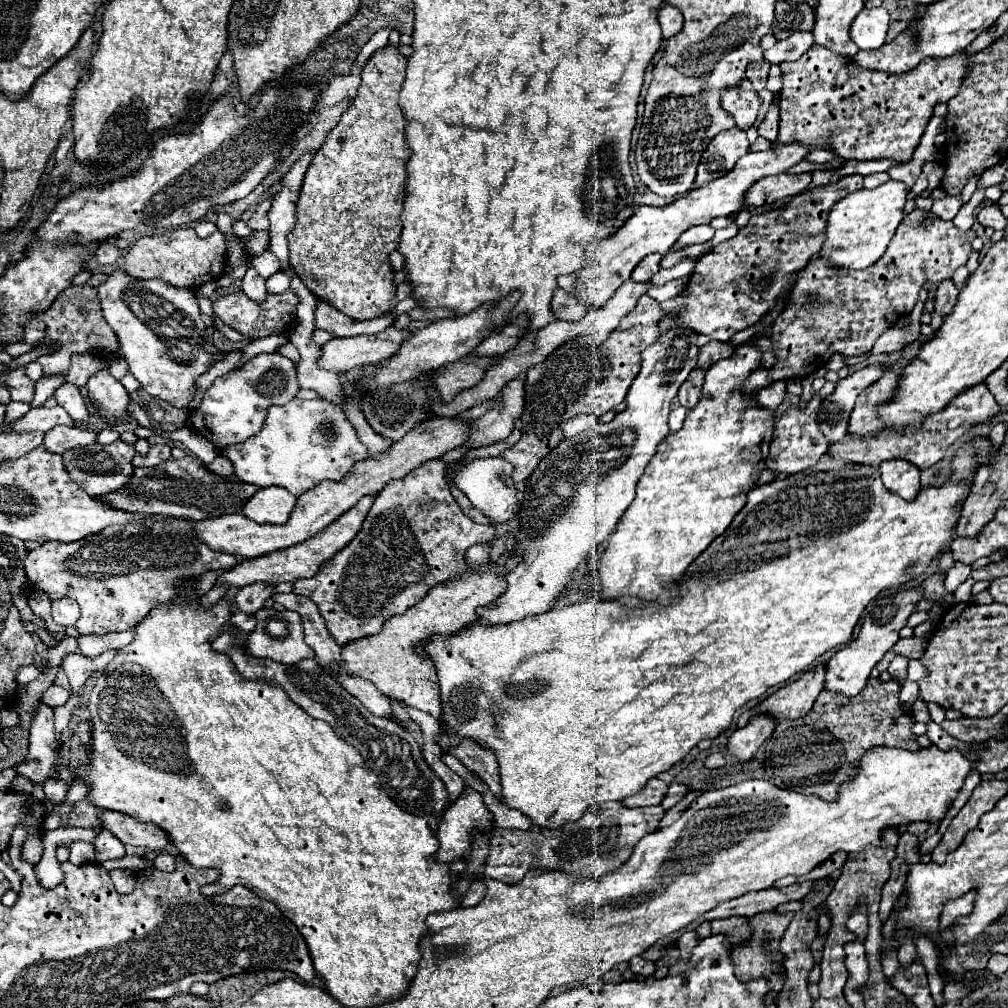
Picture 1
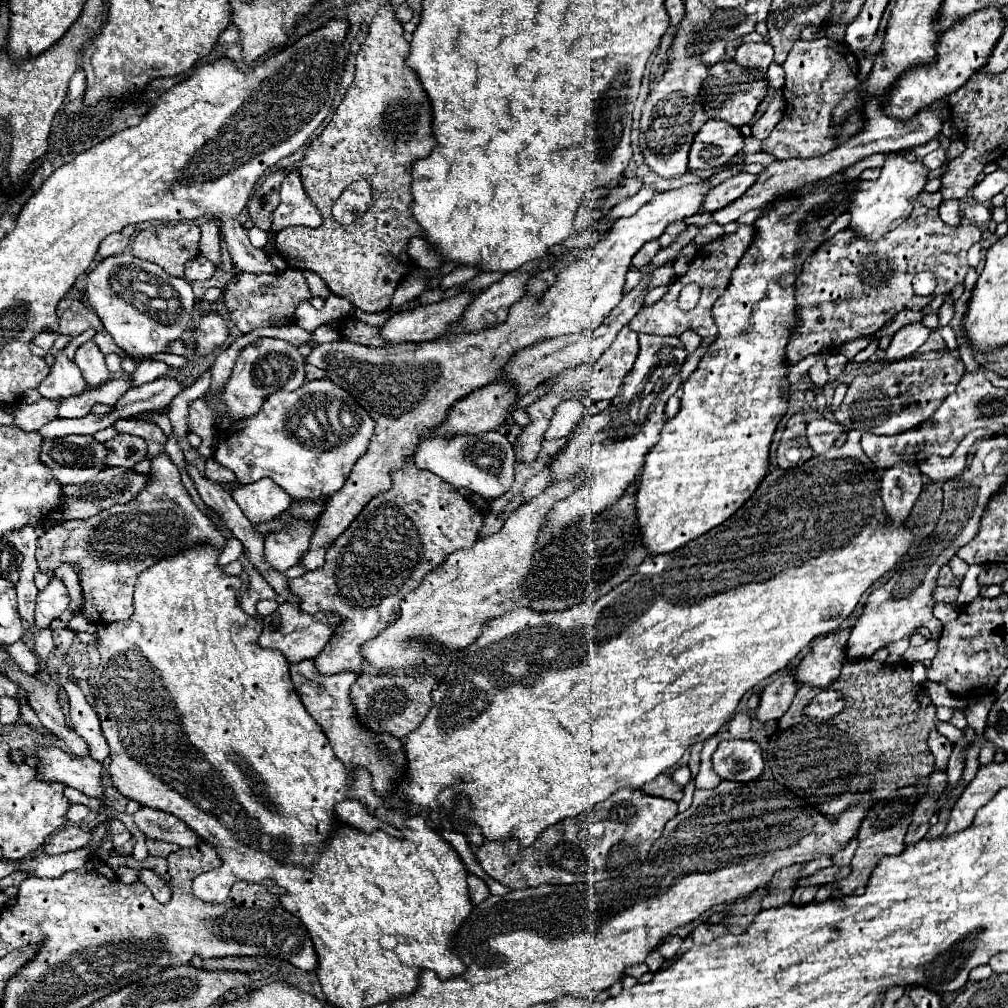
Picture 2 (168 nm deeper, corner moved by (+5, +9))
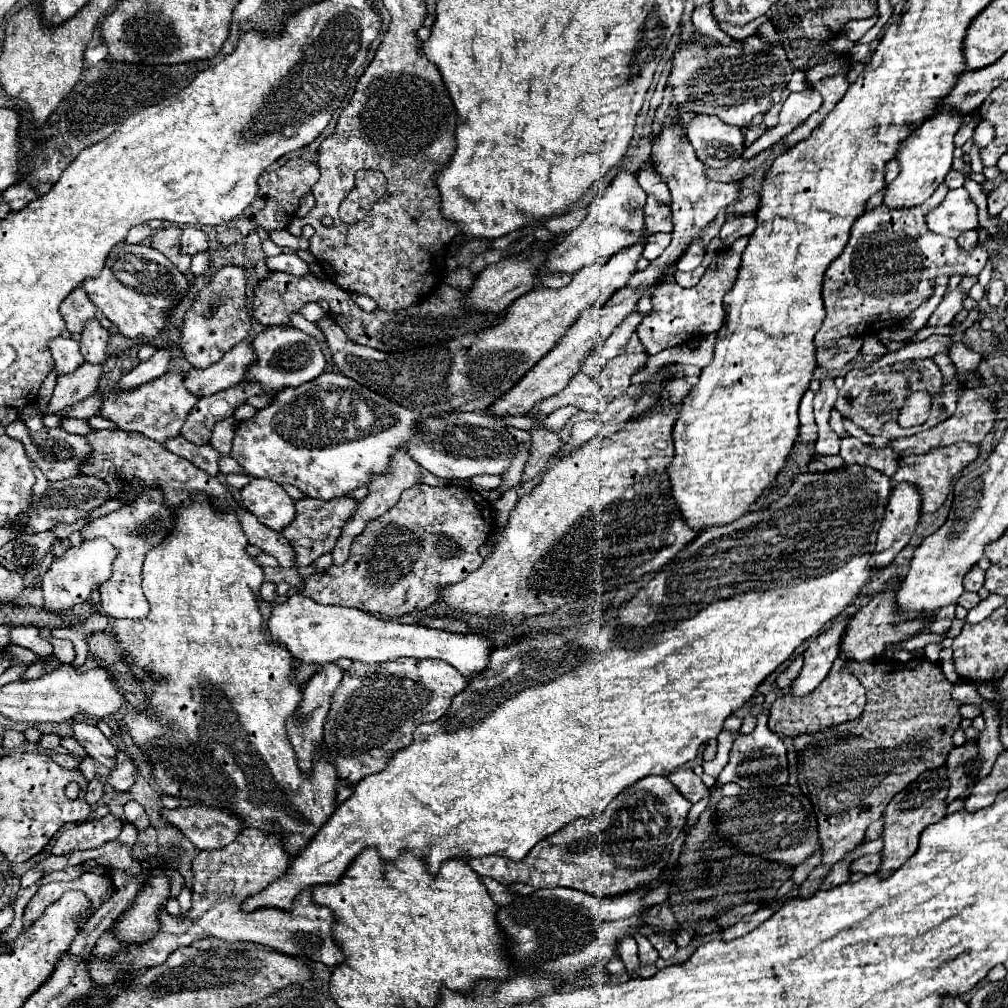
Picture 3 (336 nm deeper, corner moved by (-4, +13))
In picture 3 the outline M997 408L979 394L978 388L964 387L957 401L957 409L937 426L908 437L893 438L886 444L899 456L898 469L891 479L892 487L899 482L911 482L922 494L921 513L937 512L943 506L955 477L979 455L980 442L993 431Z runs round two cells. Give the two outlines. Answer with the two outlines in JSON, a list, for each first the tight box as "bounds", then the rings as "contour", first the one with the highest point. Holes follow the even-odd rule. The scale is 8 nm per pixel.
[{"bounds":[886,387,996,457],"contour":[[[964,387],[957,401],[957,409],[949,418],[944,419],[937,426],[929,427],[929,429],[914,435],[890,439],[886,446],[899,457],[906,457],[910,454],[926,454],[930,453],[930,450],[942,449],[942,447],[953,446],[962,442],[971,444],[971,446],[979,446],[986,434],[993,431],[996,414],[996,406],[988,398],[979,394],[978,388]]]},{"bounds":[891,443,981,513],"contour":[[[957,443],[953,446],[945,446],[942,449],[930,450],[930,453],[899,457],[898,469],[891,479],[892,487],[899,482],[911,482],[919,488],[922,494],[921,513],[937,512],[940,506],[943,506],[949,490],[952,488],[955,477],[960,472],[981,455],[979,446],[971,446],[968,443]]]}]

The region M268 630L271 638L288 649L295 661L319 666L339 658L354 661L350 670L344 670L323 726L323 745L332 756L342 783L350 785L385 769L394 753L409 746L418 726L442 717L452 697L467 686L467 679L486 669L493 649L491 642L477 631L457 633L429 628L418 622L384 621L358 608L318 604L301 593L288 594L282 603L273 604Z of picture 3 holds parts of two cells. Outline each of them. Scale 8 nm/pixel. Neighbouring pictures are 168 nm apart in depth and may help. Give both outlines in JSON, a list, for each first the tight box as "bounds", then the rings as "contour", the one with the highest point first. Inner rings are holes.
[{"bounds":[268,594,493,678],"contour":[[[288,594],[282,603],[272,607],[271,615],[268,620],[268,630],[271,638],[279,645],[284,646],[294,656],[295,661],[304,664],[316,664],[322,666],[328,662],[335,662],[339,658],[349,658],[351,661],[361,662],[363,664],[381,664],[396,660],[402,657],[416,659],[435,659],[442,660],[454,666],[458,673],[471,678],[473,674],[486,669],[489,657],[493,647],[491,642],[484,638],[479,632],[457,633],[448,630],[429,628],[429,626],[419,625],[419,623],[406,624],[393,621],[384,621],[376,616],[372,616],[368,611],[346,606],[325,606],[318,604],[311,598],[299,594]]]},{"bounds":[323,657,466,784],"contour":[[[402,657],[381,664],[354,661],[350,670],[344,670],[323,726],[323,745],[332,756],[332,762],[338,769],[342,783],[357,784],[366,776],[385,769],[394,753],[409,746],[416,728],[442,717],[450,706],[452,697],[466,686],[466,677],[442,660]]]}]

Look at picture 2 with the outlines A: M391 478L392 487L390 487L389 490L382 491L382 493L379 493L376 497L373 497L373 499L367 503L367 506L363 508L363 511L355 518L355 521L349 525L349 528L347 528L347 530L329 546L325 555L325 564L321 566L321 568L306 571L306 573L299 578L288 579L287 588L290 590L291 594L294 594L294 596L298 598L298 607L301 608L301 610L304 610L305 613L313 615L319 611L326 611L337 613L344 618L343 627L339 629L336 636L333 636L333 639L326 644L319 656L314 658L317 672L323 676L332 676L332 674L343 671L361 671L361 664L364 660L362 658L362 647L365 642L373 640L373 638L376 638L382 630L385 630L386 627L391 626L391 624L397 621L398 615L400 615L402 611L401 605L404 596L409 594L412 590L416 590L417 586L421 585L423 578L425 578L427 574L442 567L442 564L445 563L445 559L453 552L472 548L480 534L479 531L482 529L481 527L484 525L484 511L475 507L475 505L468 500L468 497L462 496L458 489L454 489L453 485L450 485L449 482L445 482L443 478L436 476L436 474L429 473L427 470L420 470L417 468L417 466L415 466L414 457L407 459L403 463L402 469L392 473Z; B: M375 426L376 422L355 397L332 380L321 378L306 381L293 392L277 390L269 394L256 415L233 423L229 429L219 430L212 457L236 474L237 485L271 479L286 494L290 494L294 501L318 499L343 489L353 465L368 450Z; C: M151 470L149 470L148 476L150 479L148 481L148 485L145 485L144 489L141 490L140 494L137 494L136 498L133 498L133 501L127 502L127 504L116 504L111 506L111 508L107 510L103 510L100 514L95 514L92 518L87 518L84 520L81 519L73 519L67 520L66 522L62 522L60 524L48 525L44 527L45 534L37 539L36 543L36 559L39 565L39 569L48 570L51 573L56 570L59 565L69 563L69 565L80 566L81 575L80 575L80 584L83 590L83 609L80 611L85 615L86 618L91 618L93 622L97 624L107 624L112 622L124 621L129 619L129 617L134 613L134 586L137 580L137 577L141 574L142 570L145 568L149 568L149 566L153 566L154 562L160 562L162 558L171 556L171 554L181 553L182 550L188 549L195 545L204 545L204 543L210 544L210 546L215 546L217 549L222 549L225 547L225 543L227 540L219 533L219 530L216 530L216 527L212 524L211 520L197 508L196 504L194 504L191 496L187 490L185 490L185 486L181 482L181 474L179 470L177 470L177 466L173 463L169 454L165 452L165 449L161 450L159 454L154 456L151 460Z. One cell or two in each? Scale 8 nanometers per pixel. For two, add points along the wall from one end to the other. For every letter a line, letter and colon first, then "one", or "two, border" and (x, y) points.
A: one
B: one
C: one

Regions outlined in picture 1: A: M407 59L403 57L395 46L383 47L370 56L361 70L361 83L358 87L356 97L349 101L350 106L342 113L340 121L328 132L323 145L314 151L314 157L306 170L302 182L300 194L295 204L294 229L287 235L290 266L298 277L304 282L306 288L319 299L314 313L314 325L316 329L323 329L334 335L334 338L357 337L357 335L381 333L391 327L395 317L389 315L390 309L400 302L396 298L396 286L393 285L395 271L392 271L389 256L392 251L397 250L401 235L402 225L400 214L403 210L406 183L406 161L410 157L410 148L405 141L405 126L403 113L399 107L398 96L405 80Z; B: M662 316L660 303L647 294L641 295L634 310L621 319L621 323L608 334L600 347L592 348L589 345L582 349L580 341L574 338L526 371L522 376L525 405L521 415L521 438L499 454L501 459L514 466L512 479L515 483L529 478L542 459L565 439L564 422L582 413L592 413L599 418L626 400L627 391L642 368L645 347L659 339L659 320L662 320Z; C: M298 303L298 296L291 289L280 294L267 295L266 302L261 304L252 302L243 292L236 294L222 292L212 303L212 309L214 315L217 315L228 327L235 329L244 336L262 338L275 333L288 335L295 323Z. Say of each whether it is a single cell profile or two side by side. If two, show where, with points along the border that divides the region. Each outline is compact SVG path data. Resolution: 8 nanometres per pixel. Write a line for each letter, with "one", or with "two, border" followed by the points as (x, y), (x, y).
A: two, border (319, 301), (328, 302), (356, 320), (374, 318), (387, 313)
B: one
C: one

